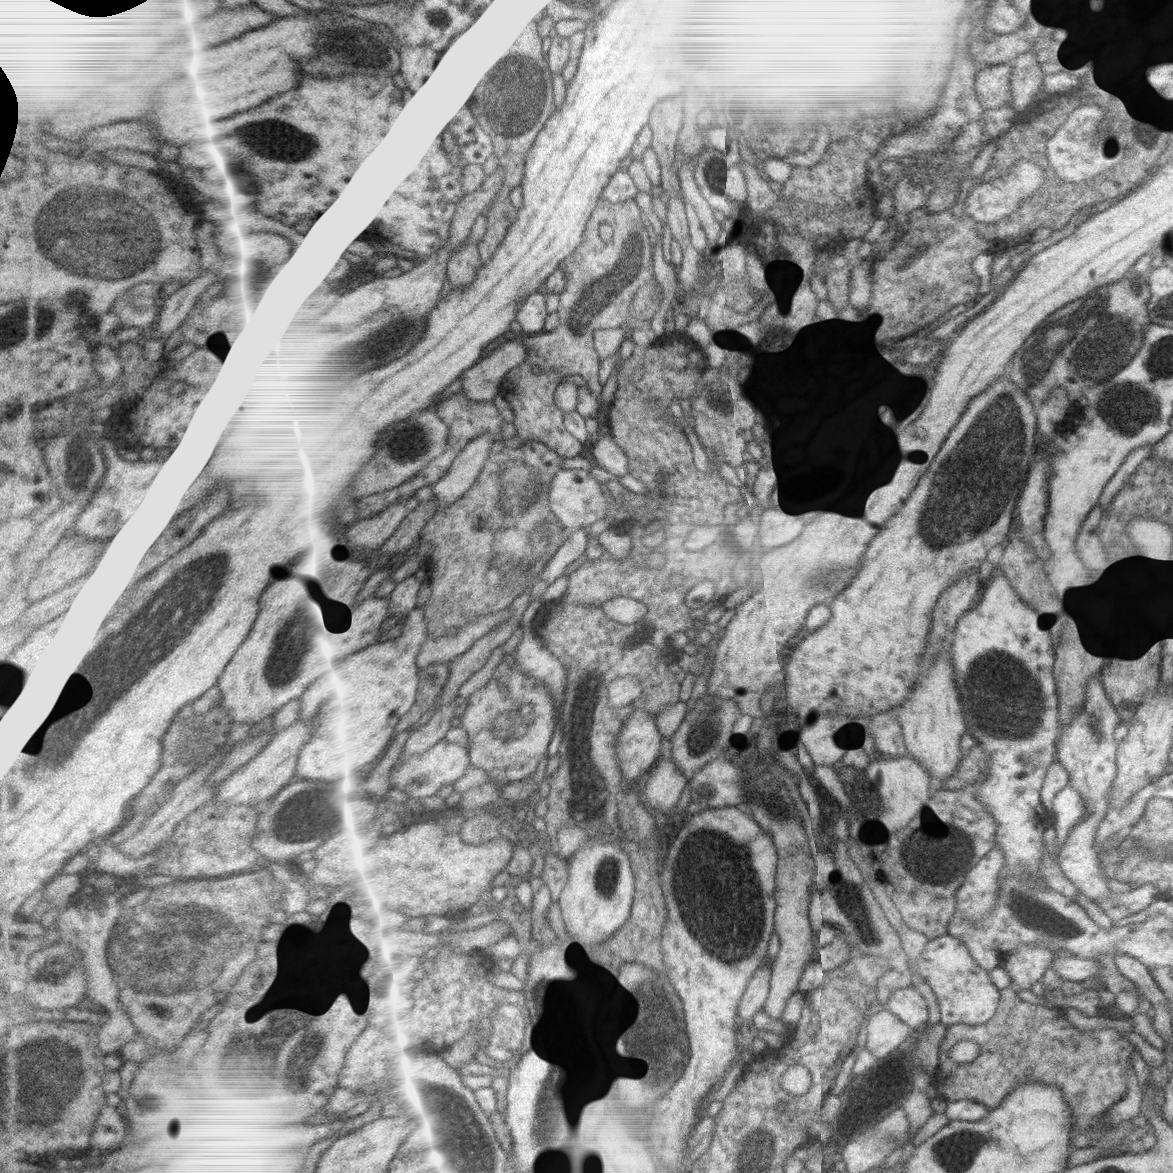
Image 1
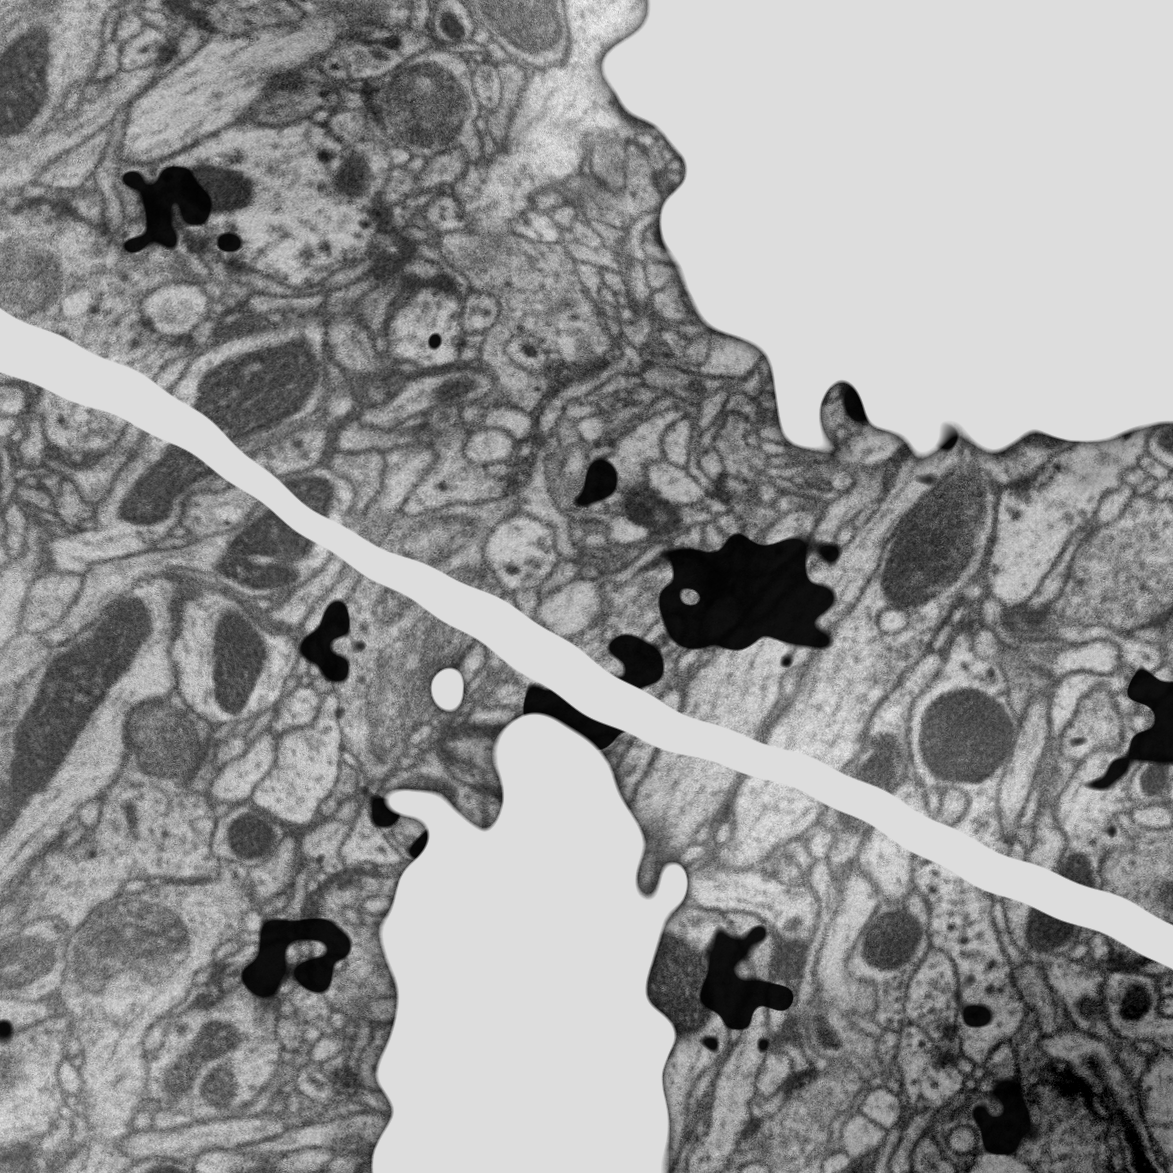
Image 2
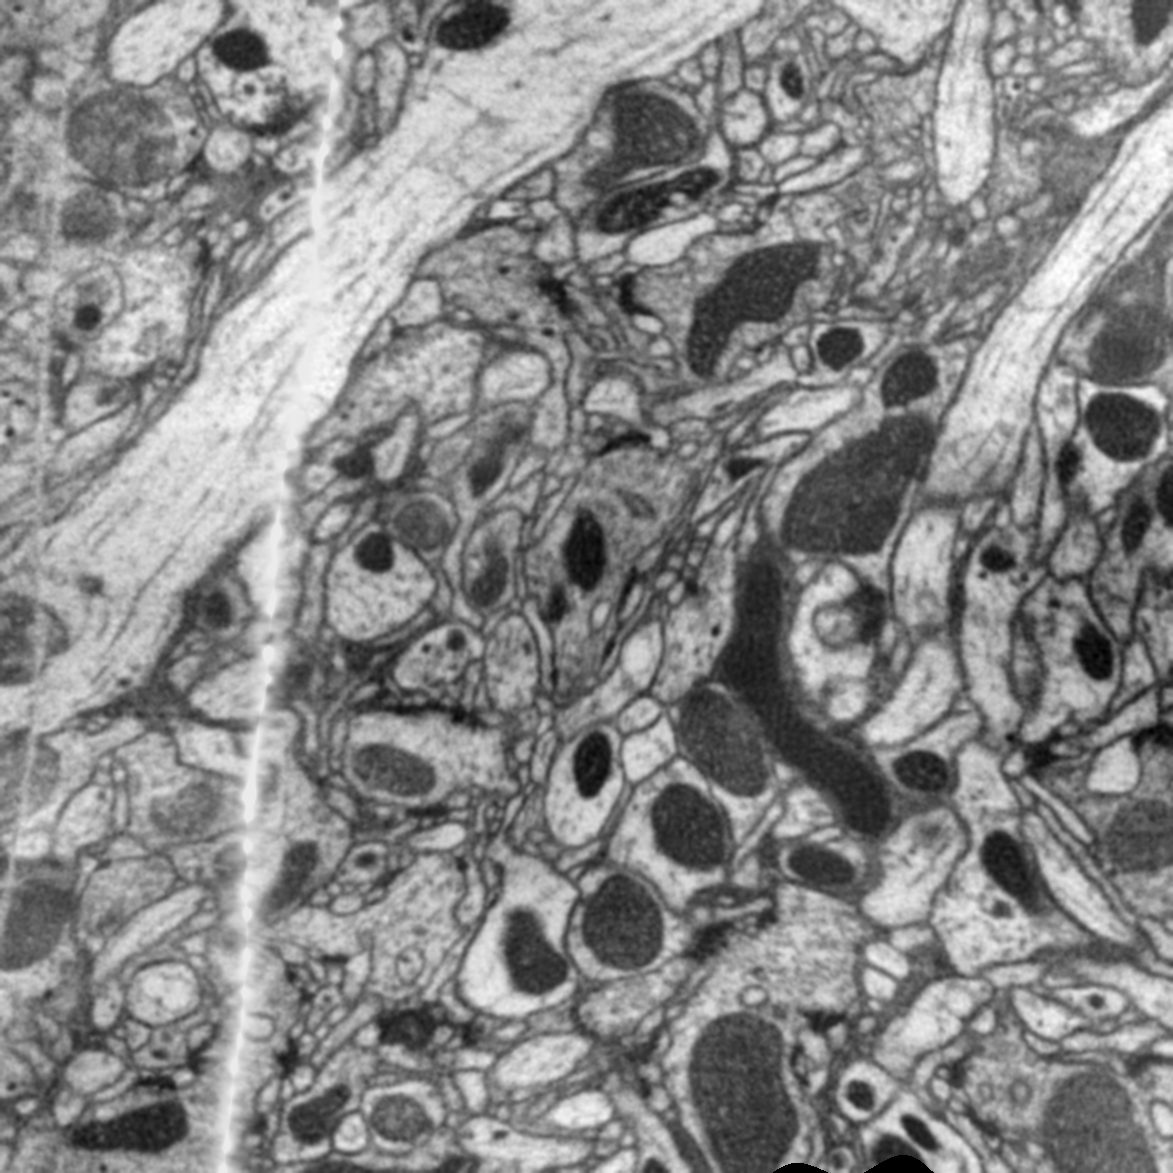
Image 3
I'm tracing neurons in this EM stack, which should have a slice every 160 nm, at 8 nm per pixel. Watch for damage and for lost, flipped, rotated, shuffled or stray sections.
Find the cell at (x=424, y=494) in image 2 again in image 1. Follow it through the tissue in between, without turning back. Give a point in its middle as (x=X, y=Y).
(x=601, y=286)

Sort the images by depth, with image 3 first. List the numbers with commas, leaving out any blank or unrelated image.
3, 1, 2

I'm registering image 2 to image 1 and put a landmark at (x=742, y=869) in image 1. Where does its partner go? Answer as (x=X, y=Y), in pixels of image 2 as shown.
(x=698, y=956)

